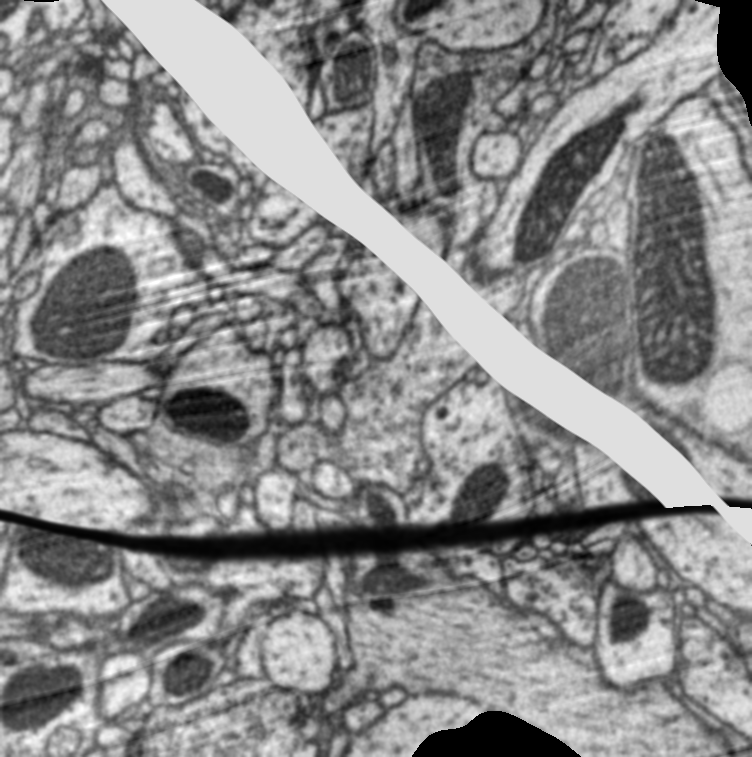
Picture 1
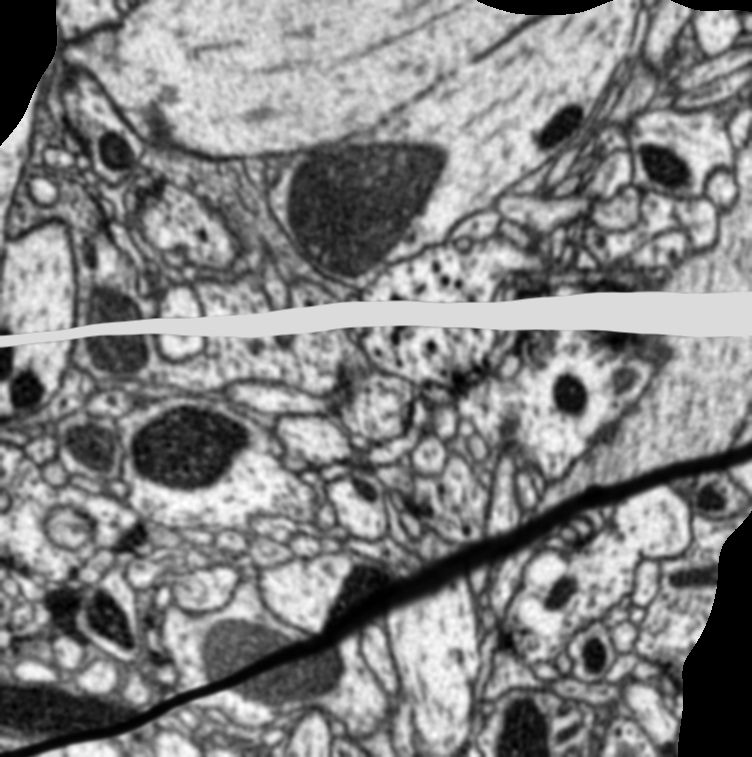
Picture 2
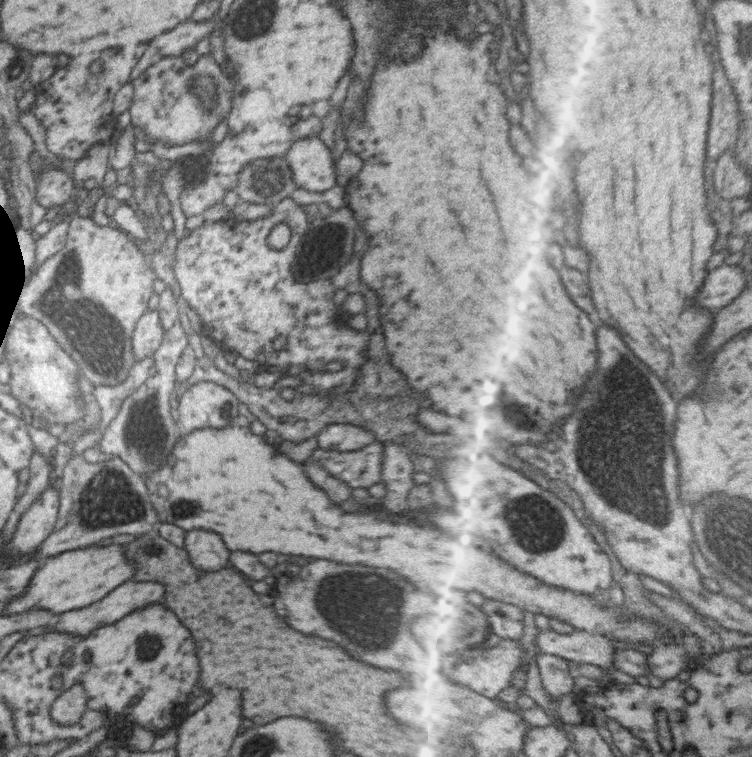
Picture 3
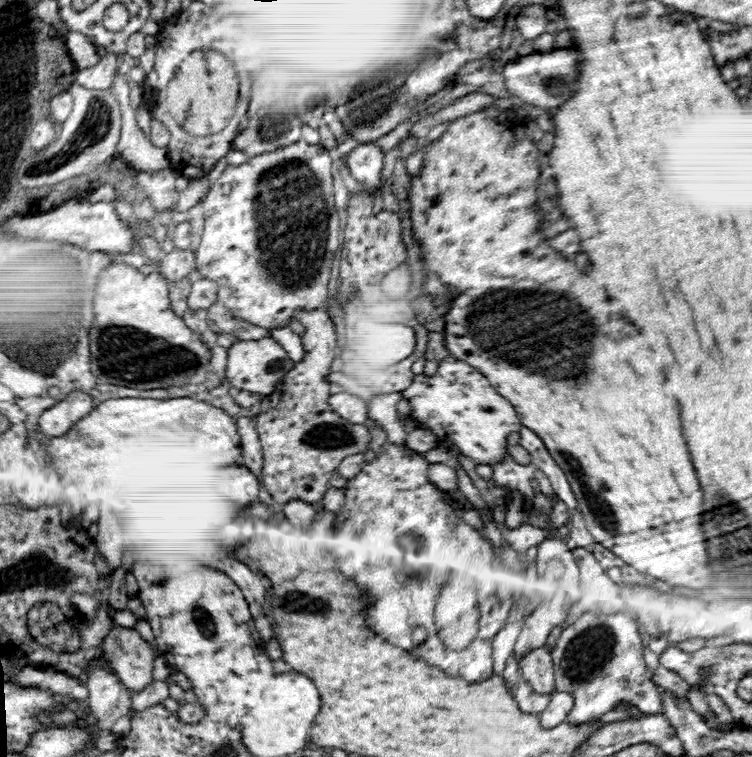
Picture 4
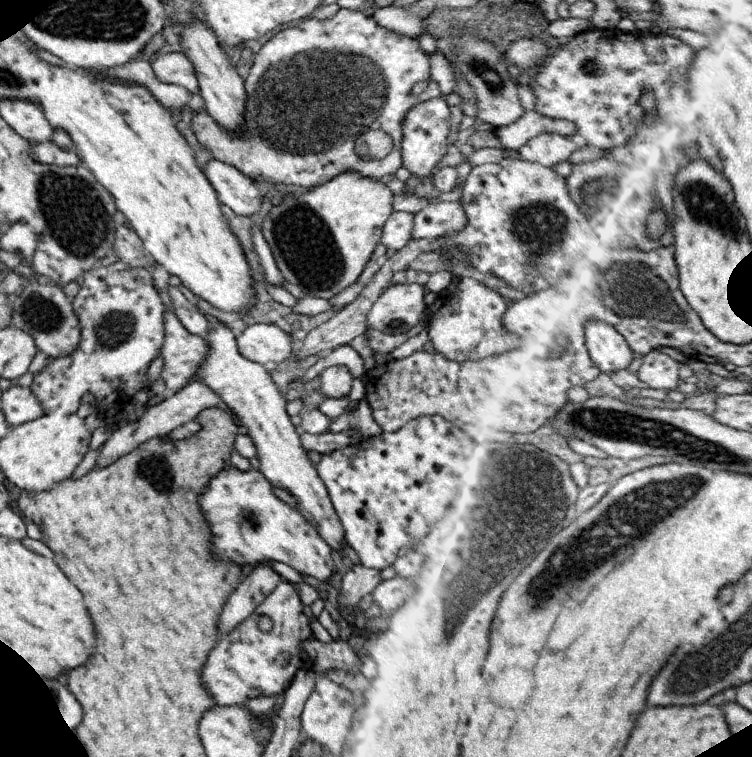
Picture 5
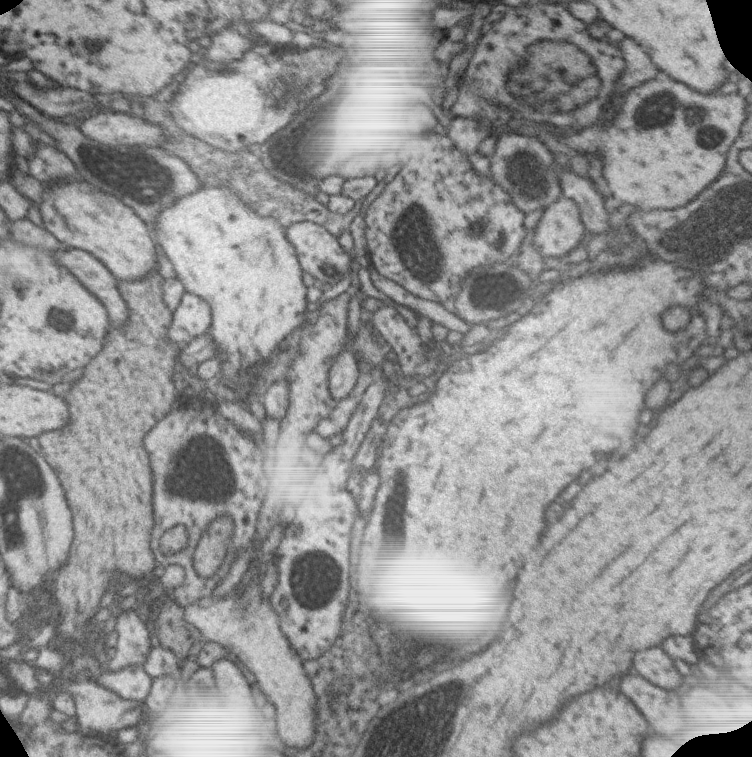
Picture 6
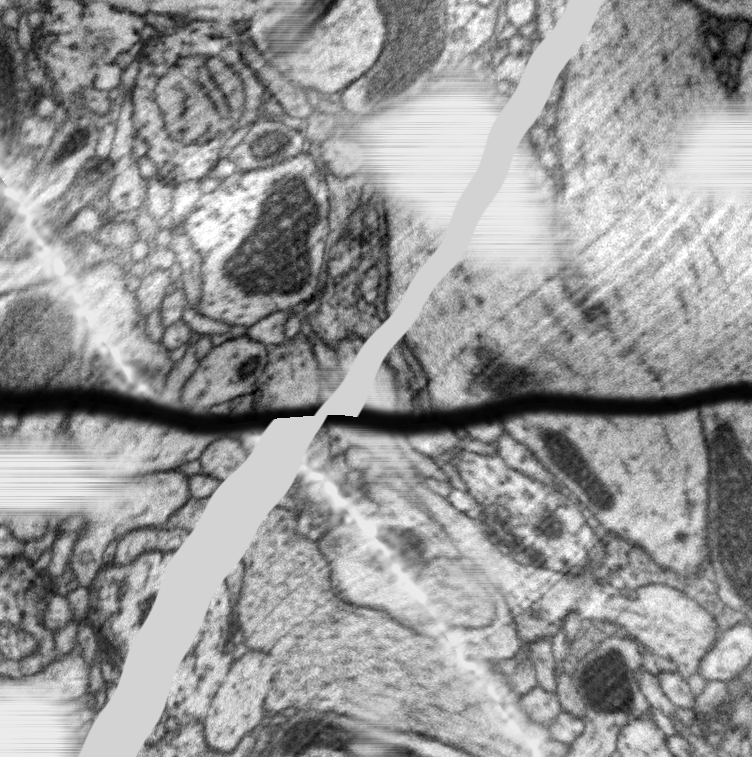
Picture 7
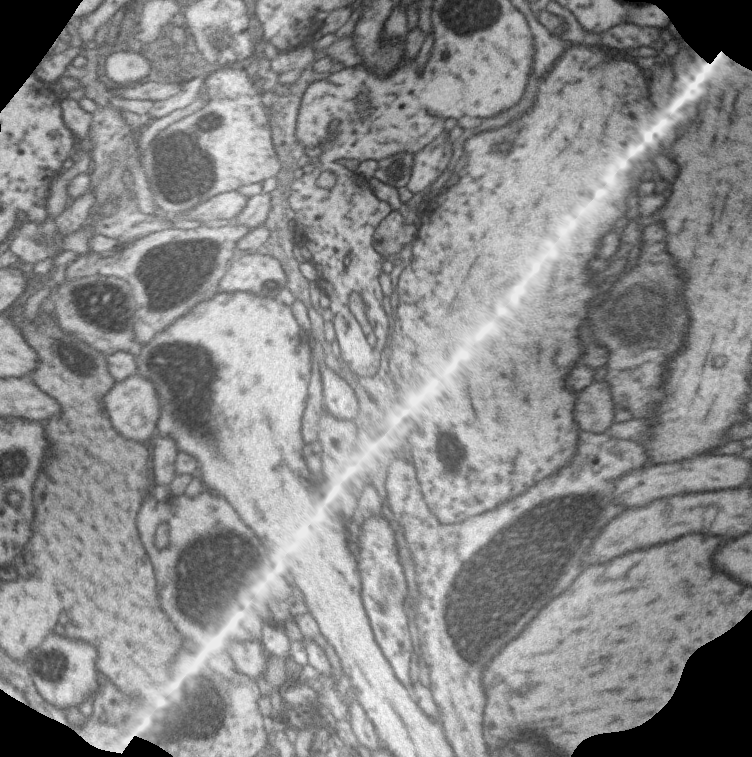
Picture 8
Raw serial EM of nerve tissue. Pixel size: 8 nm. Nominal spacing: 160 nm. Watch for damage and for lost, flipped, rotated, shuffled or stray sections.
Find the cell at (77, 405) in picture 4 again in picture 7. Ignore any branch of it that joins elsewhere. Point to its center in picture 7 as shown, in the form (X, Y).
(45, 422)

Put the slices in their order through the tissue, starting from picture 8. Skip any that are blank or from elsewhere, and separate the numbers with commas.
8, 3, 6, 7, 4, 2, 5, 1

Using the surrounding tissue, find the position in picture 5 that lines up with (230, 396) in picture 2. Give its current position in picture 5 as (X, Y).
(522, 309)

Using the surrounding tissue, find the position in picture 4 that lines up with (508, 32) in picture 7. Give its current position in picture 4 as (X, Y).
(502, 40)

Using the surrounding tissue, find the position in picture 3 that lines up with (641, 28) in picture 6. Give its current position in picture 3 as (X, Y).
(192, 6)

